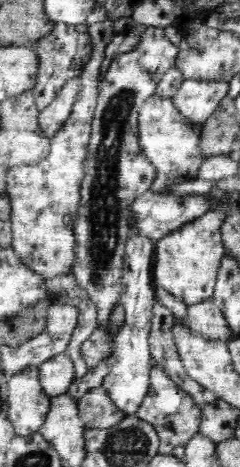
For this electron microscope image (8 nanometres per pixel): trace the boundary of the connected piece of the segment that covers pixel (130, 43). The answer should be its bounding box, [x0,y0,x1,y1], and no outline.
[96,22,150,92]

